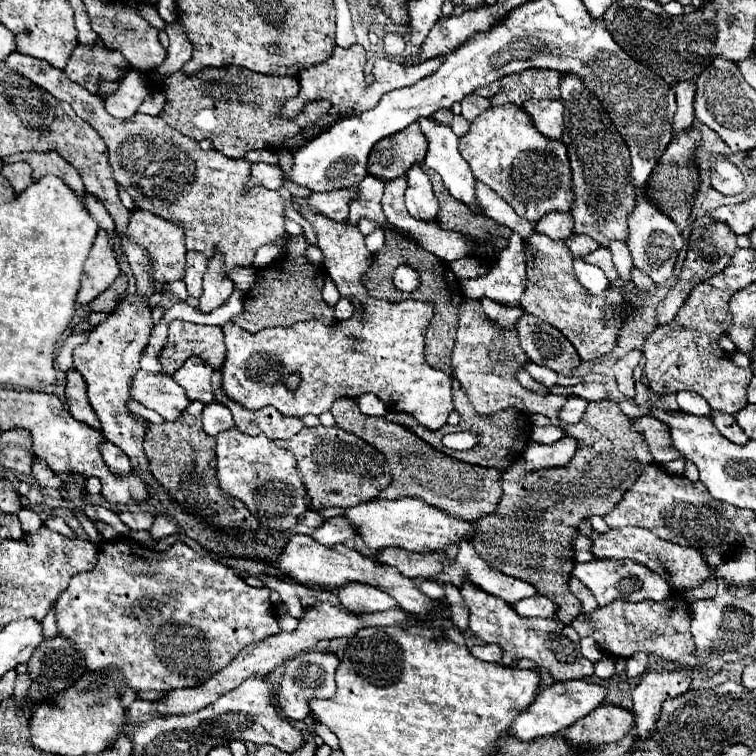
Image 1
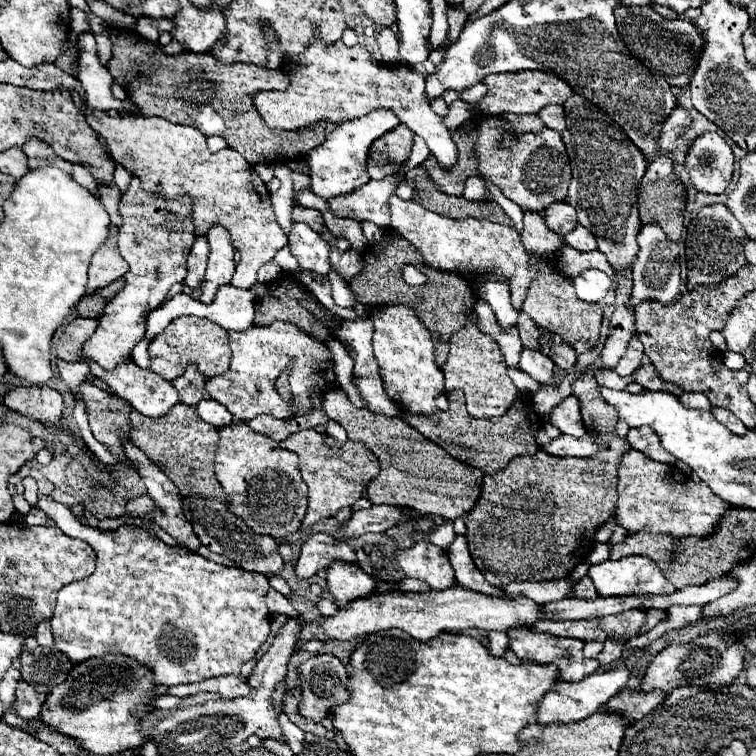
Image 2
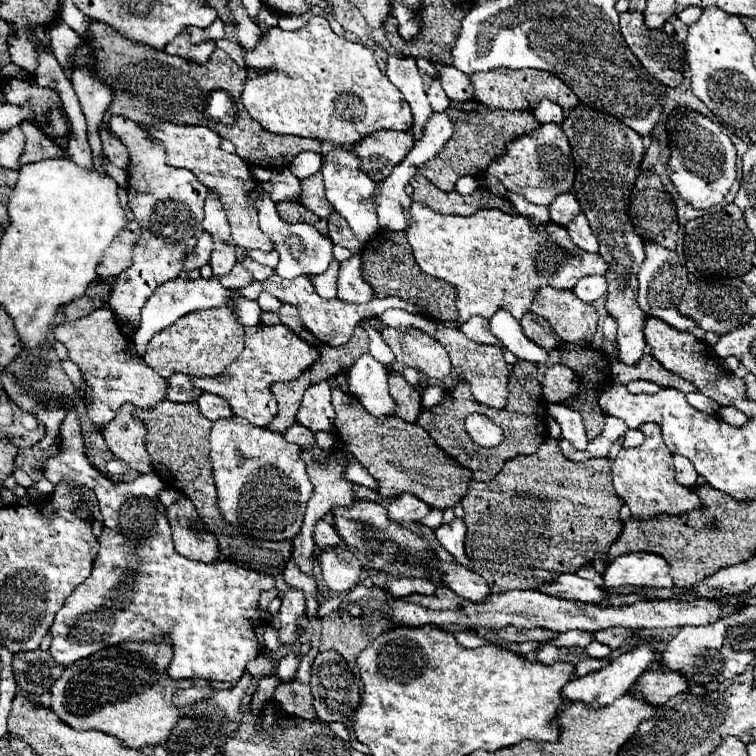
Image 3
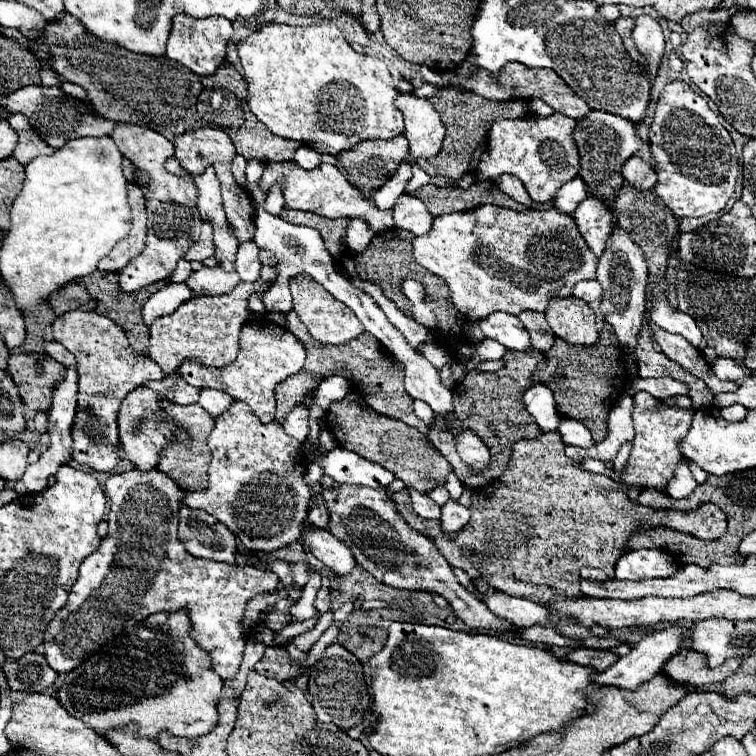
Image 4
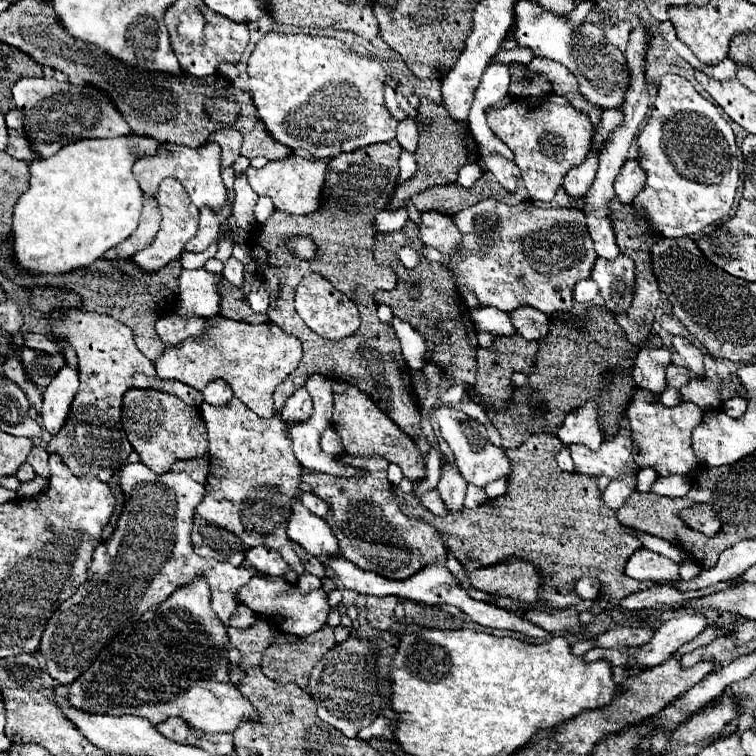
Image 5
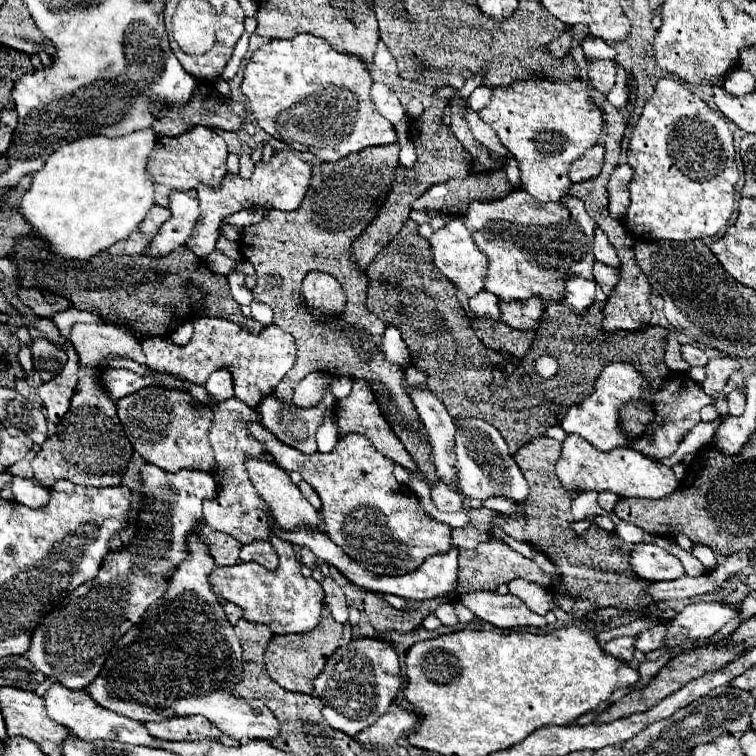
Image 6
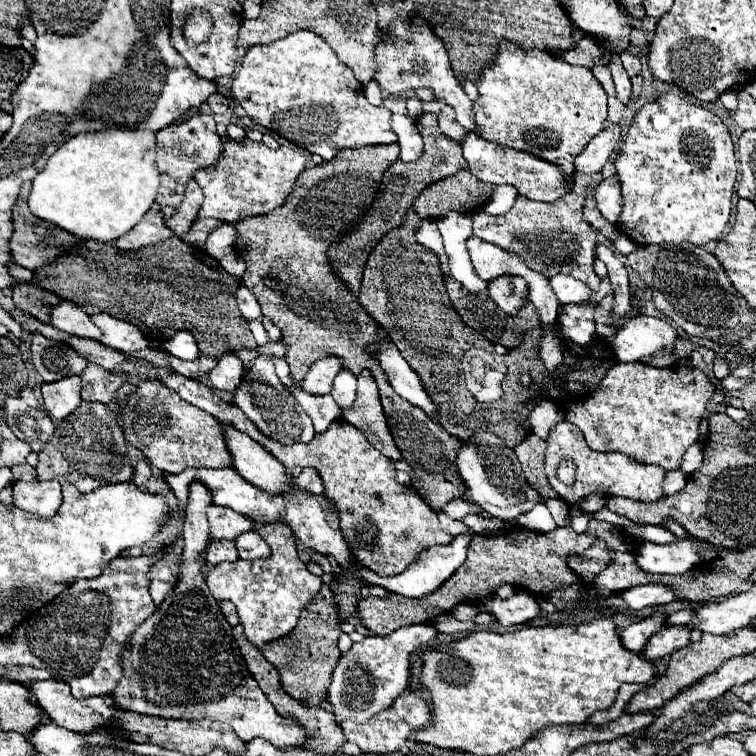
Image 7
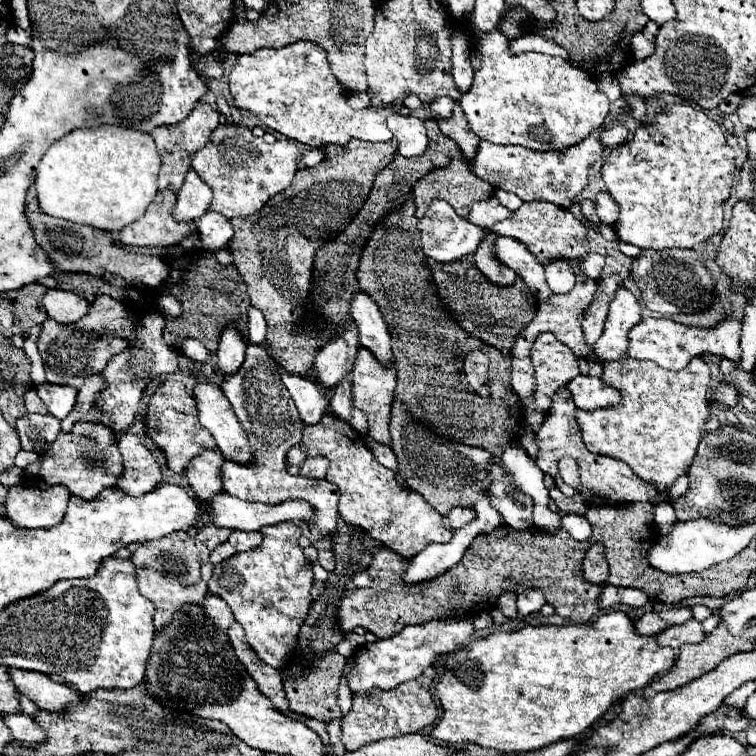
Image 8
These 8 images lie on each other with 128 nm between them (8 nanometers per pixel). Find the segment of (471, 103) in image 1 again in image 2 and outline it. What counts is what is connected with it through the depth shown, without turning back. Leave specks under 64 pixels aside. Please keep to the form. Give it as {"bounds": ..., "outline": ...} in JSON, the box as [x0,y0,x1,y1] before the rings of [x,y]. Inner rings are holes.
{"bounds":[442,100,474,130],"outline":[[[456,100],[456,102],[452,102],[448,106],[448,114],[442,120],[444,120],[444,124],[446,124],[448,130],[456,130],[462,124],[462,120],[466,120],[470,116],[472,110],[474,110],[472,104],[462,102],[462,100]]]}

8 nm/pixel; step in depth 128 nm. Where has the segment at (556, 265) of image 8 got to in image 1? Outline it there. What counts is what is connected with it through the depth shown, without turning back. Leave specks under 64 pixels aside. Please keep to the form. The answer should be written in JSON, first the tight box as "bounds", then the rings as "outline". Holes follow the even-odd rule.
{"bounds":[574,258,610,296],"outline":[[[582,258],[574,260],[574,272],[576,272],[576,278],[582,284],[582,288],[592,296],[598,296],[610,288],[610,280],[606,278],[606,274],[598,266],[588,264]]]}

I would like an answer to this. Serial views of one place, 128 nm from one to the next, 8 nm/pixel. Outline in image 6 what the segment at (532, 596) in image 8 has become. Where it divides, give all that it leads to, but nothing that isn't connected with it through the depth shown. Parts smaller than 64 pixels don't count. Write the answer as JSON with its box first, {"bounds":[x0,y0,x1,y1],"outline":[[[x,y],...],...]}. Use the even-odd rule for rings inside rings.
{"bounds":[460,592,546,628],"outline":[[[470,592],[462,594],[460,602],[472,610],[480,620],[486,620],[498,628],[518,628],[518,626],[546,626],[546,618],[532,612],[514,594],[498,592]]]}

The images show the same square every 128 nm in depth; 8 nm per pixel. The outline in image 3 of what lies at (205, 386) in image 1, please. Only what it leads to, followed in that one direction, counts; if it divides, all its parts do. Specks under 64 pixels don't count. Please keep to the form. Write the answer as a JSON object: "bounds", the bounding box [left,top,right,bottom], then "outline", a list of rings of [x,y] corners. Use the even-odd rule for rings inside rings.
{"bounds":[166,374,200,402],"outline":[[[174,374],[168,378],[168,392],[166,398],[170,402],[190,402],[194,398],[198,398],[200,390],[196,390],[190,382],[188,374]]]}

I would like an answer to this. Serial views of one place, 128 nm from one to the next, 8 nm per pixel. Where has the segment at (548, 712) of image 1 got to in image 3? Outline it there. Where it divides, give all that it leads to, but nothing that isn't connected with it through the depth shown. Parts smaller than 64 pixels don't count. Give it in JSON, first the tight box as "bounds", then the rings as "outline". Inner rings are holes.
{"bounds":[564,644,656,708],"outline":[[[642,644],[642,646],[636,646],[634,650],[630,652],[624,652],[620,654],[616,660],[612,660],[606,668],[602,670],[596,670],[592,674],[586,674],[586,676],[580,676],[580,678],[572,678],[566,686],[564,686],[564,698],[566,702],[584,702],[584,704],[590,704],[594,708],[598,706],[606,706],[606,704],[612,704],[616,698],[624,696],[640,678],[642,674],[648,670],[648,666],[654,662],[656,658],[656,646],[654,644]]]}

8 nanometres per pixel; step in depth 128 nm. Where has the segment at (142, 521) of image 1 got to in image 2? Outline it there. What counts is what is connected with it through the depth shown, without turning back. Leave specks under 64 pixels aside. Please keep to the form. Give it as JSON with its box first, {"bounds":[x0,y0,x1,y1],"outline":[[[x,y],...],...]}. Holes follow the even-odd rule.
{"bounds":[126,494,154,516],"outline":[[[144,494],[144,496],[138,496],[138,498],[128,500],[128,504],[126,504],[126,514],[128,514],[128,516],[144,516],[144,514],[148,514],[152,508],[154,508],[154,500],[150,500],[150,496]]]}

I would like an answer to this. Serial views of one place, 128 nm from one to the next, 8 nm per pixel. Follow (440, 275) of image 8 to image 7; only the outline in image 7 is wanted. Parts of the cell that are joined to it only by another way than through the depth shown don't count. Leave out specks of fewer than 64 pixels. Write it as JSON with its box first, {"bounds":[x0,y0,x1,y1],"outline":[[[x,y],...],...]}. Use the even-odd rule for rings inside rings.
{"bounds":[444,276,540,348],"outline":[[[444,276],[444,284],[446,284],[446,290],[448,290],[448,296],[450,296],[450,302],[452,306],[456,308],[456,312],[460,314],[462,322],[480,332],[486,340],[490,340],[492,344],[502,344],[504,348],[516,348],[522,340],[522,336],[530,330],[530,328],[538,328],[540,326],[540,320],[538,320],[538,312],[534,310],[534,304],[530,304],[528,300],[524,302],[524,306],[518,310],[518,314],[510,316],[506,314],[504,310],[498,308],[498,304],[494,304],[494,300],[486,294],[472,294],[468,292],[466,288],[460,286],[460,282],[456,282],[452,276]]]}

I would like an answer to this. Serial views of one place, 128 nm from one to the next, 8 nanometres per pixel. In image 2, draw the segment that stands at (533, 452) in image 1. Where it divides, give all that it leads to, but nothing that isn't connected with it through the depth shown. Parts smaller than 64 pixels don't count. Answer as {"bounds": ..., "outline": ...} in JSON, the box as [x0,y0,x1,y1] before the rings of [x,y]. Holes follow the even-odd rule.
{"bounds":[542,434,598,458],"outline":[[[560,434],[548,446],[542,446],[542,450],[546,450],[552,456],[588,458],[588,456],[594,456],[598,452],[598,444],[590,434],[586,434],[586,438],[572,438],[572,436]]]}

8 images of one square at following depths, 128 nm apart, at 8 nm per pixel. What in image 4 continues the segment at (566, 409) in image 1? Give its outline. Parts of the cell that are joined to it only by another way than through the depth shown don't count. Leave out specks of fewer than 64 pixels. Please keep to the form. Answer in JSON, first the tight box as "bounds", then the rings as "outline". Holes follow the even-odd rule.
{"bounds":[558,418,594,448],"outline":[[[562,418],[560,428],[558,428],[564,444],[574,444],[580,448],[590,448],[594,446],[590,430],[584,426],[584,422],[574,420],[574,418]]]}

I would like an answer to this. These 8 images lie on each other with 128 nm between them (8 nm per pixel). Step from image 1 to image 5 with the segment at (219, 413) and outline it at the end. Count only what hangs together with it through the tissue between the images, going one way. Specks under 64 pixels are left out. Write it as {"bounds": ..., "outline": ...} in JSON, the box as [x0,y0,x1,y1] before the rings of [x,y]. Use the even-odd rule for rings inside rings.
{"bounds":[202,380,234,406],"outline":[[[212,380],[204,390],[202,396],[206,402],[210,402],[212,406],[224,406],[228,400],[232,400],[234,392],[232,388],[224,382],[224,380]]]}

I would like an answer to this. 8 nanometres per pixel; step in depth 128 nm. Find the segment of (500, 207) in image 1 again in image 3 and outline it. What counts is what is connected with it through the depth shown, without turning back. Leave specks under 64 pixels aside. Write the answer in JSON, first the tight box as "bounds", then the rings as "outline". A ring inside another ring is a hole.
{"bounds":[456,176,478,194],"outline":[[[460,176],[456,182],[456,192],[460,194],[470,194],[472,190],[476,190],[478,186],[478,178],[476,176]]]}

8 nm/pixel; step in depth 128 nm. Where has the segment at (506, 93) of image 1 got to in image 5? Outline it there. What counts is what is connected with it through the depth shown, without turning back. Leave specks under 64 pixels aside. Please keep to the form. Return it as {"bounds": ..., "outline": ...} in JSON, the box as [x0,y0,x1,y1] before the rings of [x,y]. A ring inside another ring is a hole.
{"bounds":[528,58,602,126],"outline":[[[534,58],[528,68],[532,72],[540,72],[544,74],[552,84],[554,84],[554,92],[558,94],[564,94],[572,106],[576,106],[580,112],[588,114],[590,120],[598,126],[600,124],[600,118],[602,118],[602,108],[600,106],[594,106],[590,104],[582,94],[578,94],[578,78],[560,62],[554,62],[550,58]]]}

